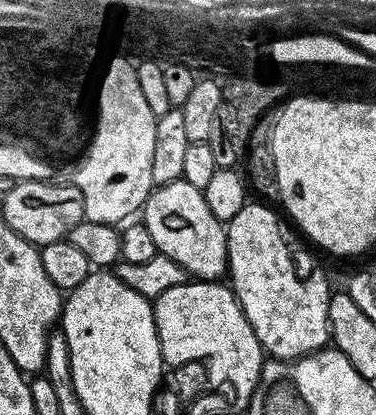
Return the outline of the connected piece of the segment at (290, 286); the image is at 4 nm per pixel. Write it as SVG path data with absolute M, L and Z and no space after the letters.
M248 202L244 204L241 210L237 210L237 214L233 214L231 220L226 221L227 229L227 266L229 269L229 287L234 292L235 297L239 300L241 310L245 314L245 318L249 322L249 326L253 326L253 334L257 334L259 344L262 346L264 353L268 357L276 360L294 360L296 356L307 356L310 352L317 352L320 348L328 347L331 327L329 326L329 298L331 297L332 285L327 285L327 280L321 273L315 272L308 280L302 280L299 272L295 269L295 260L291 257L291 248L287 245L287 240L283 237L283 228L279 225L279 216L271 208L266 208L263 204L254 204Z

